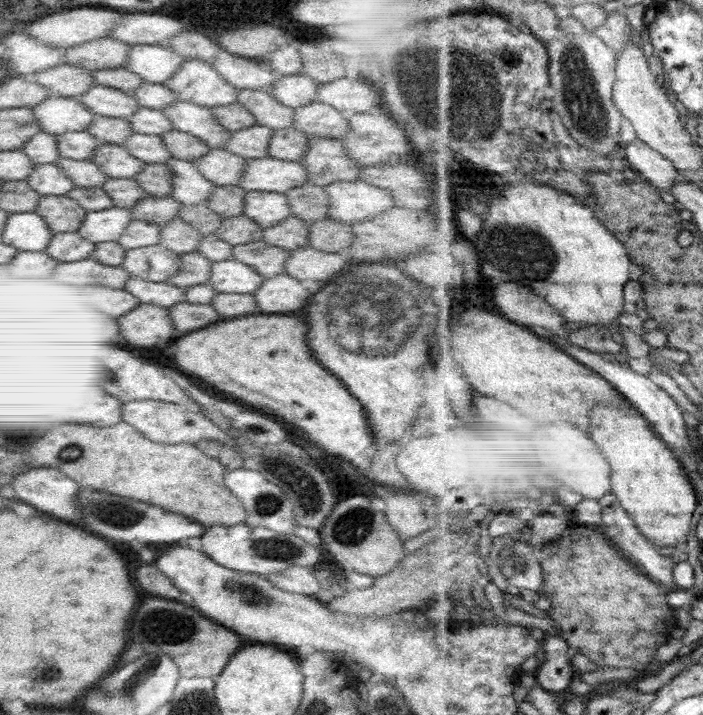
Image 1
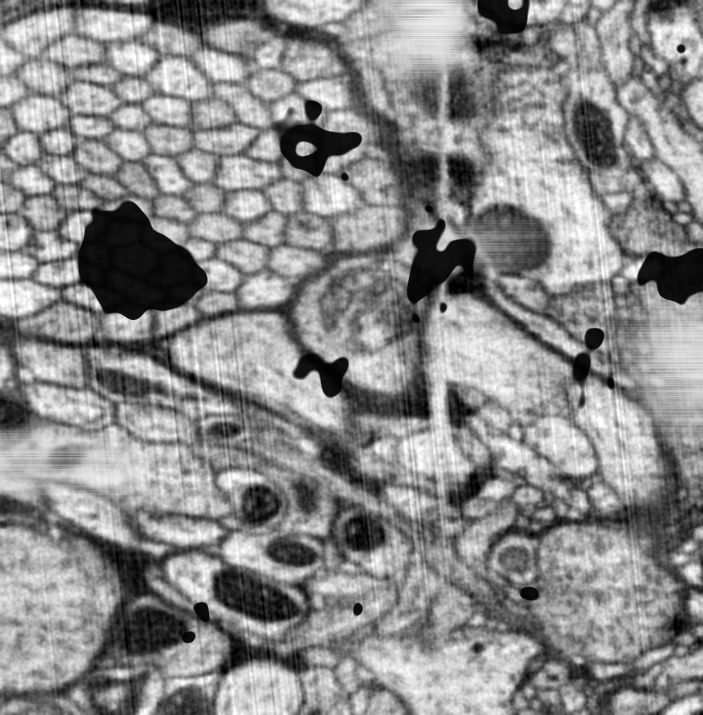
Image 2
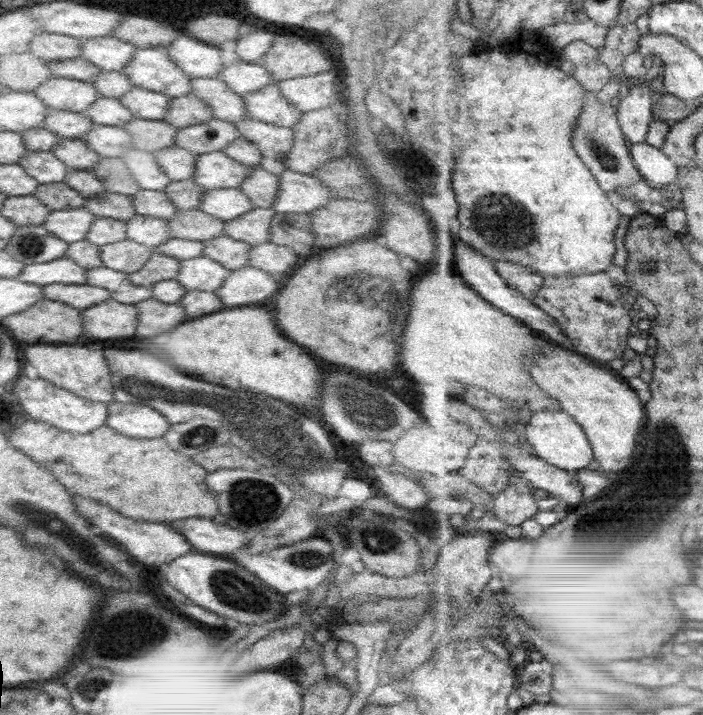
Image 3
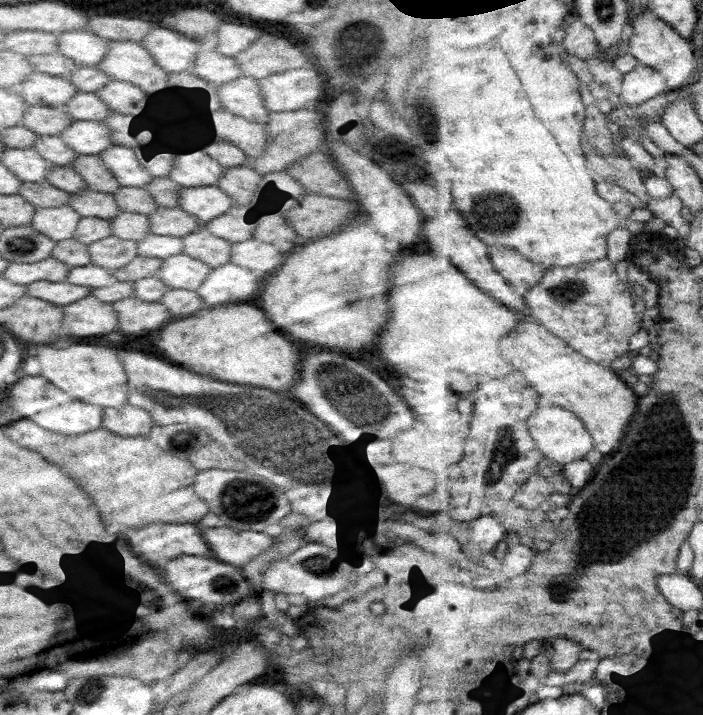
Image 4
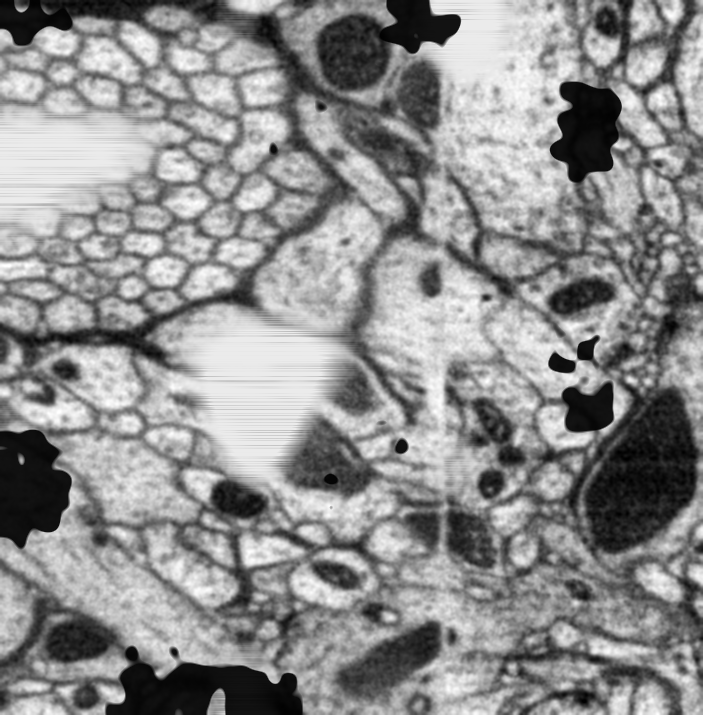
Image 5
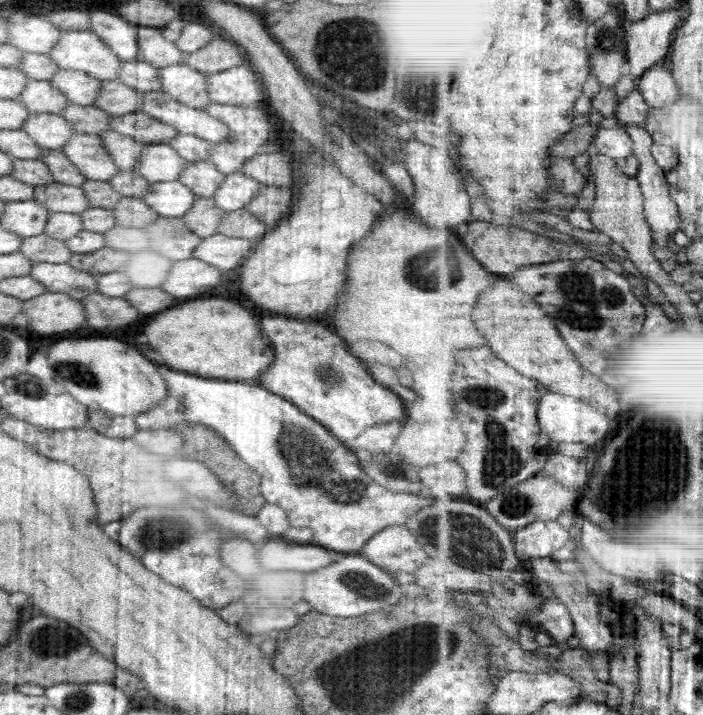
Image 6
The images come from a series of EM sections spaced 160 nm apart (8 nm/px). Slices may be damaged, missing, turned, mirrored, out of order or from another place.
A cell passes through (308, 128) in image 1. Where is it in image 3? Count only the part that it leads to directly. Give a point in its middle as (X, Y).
(267, 105)

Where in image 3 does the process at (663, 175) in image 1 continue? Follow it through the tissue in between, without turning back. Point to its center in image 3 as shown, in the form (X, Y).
(636, 112)

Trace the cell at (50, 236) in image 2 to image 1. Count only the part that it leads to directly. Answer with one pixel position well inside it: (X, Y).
(68, 247)

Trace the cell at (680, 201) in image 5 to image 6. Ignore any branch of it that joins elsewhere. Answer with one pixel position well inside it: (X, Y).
(663, 215)

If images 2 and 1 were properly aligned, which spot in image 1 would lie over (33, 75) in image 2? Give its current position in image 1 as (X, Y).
(33, 75)

